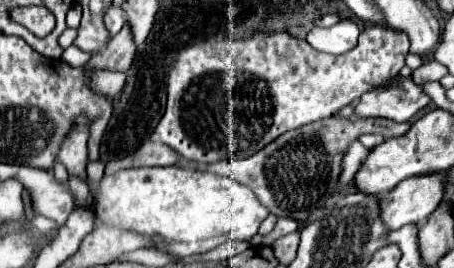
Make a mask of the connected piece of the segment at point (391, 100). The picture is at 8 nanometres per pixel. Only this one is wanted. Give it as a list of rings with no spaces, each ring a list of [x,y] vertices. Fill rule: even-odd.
[[[403,77],[395,85],[379,85],[369,93],[363,93],[355,105],[355,117],[383,117],[397,123],[405,123],[431,103],[431,97],[411,81]]]

